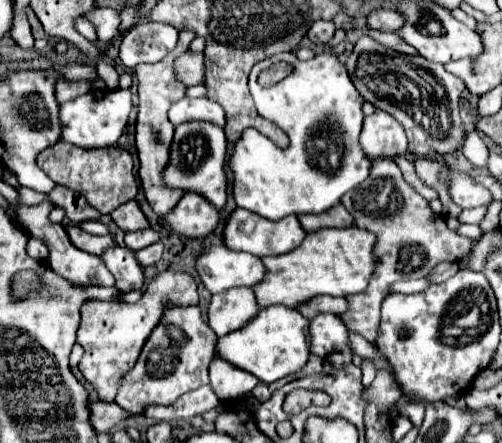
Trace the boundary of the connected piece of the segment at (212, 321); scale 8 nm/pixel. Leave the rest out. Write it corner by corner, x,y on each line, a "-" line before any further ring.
252,288
226,290
224,294
214,294
208,306
208,324
216,336
224,336
236,328
242,328
250,318
256,316
258,304

